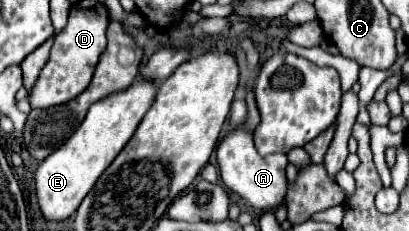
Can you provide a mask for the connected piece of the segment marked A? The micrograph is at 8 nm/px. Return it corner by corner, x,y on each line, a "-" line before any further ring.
240,126
236,130
230,130
222,138
222,142
216,148
216,158
218,158
222,182
234,194
238,194
242,200
246,200
252,208
274,210
278,204
282,204
286,184
288,184
288,180
286,180
286,164
288,164
286,154
270,154
270,156
262,158
254,146
254,132

